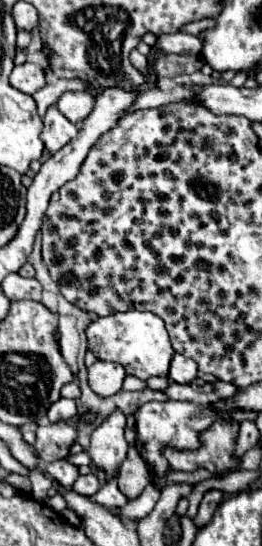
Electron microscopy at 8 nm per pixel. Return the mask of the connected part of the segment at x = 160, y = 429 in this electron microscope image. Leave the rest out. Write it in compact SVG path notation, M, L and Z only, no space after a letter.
M150 401L142 405L136 419L136 433L138 433L138 441L142 441L144 445L142 455L152 465L154 475L166 475L170 471L168 461L162 455L162 449L166 445L174 449L196 449L200 431L208 429L216 419L218 413L214 413L210 407L198 407L194 403L184 403L184 401L166 401L166 403Z

